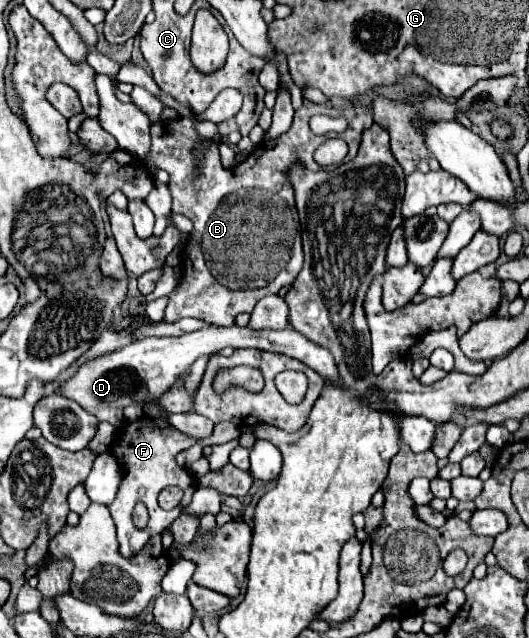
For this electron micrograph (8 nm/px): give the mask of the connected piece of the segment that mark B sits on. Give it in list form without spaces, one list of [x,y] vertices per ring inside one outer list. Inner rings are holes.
[[[224,89],[214,101],[212,101],[212,105],[204,111],[204,113],[200,113],[200,115],[194,115],[194,117],[178,117],[178,119],[172,119],[172,121],[158,121],[158,123],[154,123],[152,125],[152,149],[150,149],[150,155],[152,155],[152,163],[156,165],[156,167],[160,167],[160,169],[164,169],[164,171],[168,171],[170,173],[170,191],[172,191],[172,211],[174,213],[182,213],[182,215],[186,215],[192,223],[194,223],[194,229],[192,229],[192,233],[188,235],[188,241],[186,241],[186,245],[182,247],[182,263],[180,263],[180,271],[182,271],[182,277],[180,277],[180,283],[178,283],[178,287],[168,295],[168,307],[166,307],[166,317],[164,317],[164,321],[170,321],[170,323],[174,323],[174,321],[178,321],[178,319],[182,319],[182,317],[194,317],[194,319],[200,319],[200,321],[204,321],[204,323],[212,323],[212,325],[232,325],[234,323],[234,317],[238,315],[238,313],[252,313],[252,309],[254,309],[254,305],[260,301],[260,297],[264,297],[264,295],[274,295],[274,293],[278,293],[284,285],[292,285],[294,283],[294,279],[298,277],[298,273],[300,273],[300,269],[302,269],[302,261],[304,261],[304,255],[302,255],[302,239],[300,239],[300,219],[298,219],[298,211],[296,211],[296,201],[294,201],[294,193],[292,193],[292,185],[290,185],[290,181],[288,181],[288,169],[290,169],[290,165],[294,165],[294,163],[300,163],[300,165],[304,165],[306,169],[310,169],[310,171],[322,171],[324,167],[320,167],[318,163],[314,163],[312,161],[312,153],[314,153],[314,149],[316,149],[316,145],[320,145],[326,137],[330,137],[330,135],[322,135],[322,137],[318,137],[318,135],[314,135],[312,131],[310,131],[310,127],[308,127],[308,121],[310,121],[310,117],[312,115],[316,115],[316,113],[322,113],[322,115],[332,115],[332,117],[346,117],[348,119],[348,129],[344,131],[344,133],[340,133],[340,135],[334,135],[334,137],[340,137],[340,139],[344,139],[346,143],[348,143],[348,147],[350,147],[350,151],[348,151],[348,155],[346,155],[346,159],[354,159],[356,157],[356,153],[358,153],[358,147],[360,147],[360,139],[362,139],[362,133],[366,131],[366,129],[370,129],[372,127],[372,123],[374,123],[374,119],[372,119],[372,111],[368,111],[366,107],[346,107],[346,109],[334,109],[334,107],[330,107],[330,105],[314,105],[314,103],[310,103],[310,105],[302,105],[298,111],[296,111],[296,115],[294,115],[294,123],[292,123],[292,127],[290,127],[290,131],[288,133],[284,133],[278,141],[264,141],[264,143],[260,143],[250,155],[248,155],[248,159],[244,159],[244,163],[240,163],[240,165],[236,165],[236,167],[232,167],[232,169],[224,169],[222,167],[222,163],[220,163],[220,153],[218,153],[218,143],[216,141],[212,141],[212,139],[204,139],[204,137],[200,137],[198,135],[198,131],[196,131],[196,121],[211,121],[211,122],[222,122],[226,119],[229,119],[233,115],[235,115],[241,108],[243,103],[243,96],[240,91],[236,91],[236,89]],[[200,143],[204,143],[206,145],[206,149],[204,149],[204,159],[196,159],[196,151],[198,151],[198,147],[200,147]]]

